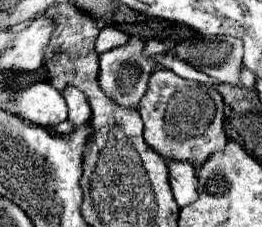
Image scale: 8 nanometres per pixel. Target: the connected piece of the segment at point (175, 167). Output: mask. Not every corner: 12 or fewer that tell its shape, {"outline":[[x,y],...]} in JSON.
{"outline":[[170,160],[170,186],[180,208],[198,196],[194,164]]}

